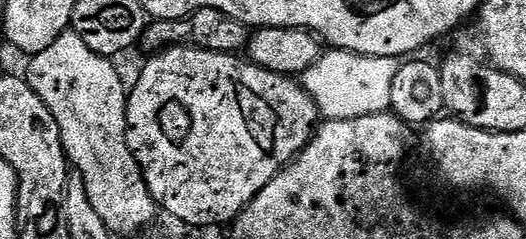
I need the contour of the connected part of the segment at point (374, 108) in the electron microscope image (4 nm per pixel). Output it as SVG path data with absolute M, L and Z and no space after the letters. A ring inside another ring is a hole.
M331 48L320 53L317 64L301 75L301 85L324 119L353 120L390 111L389 91L400 65L398 58L378 58Z

